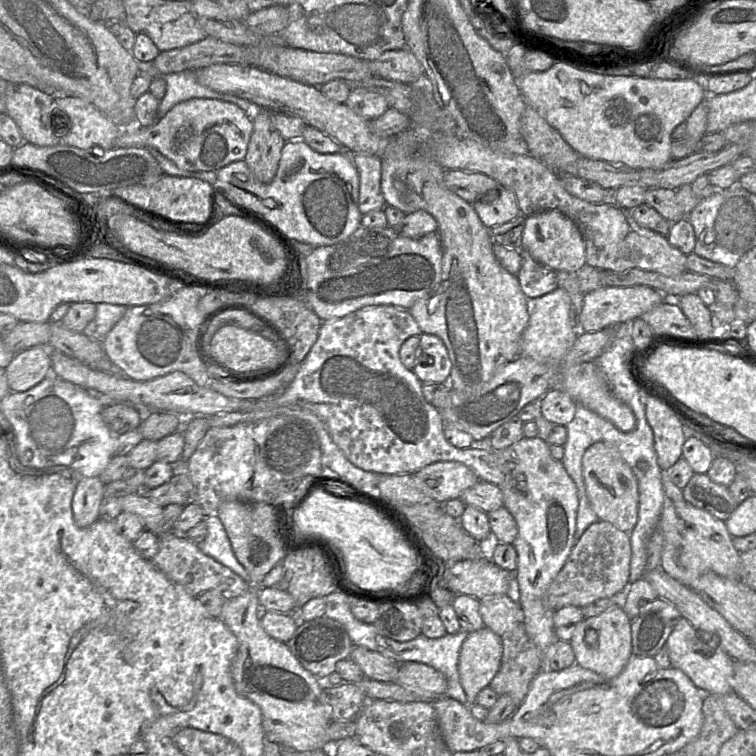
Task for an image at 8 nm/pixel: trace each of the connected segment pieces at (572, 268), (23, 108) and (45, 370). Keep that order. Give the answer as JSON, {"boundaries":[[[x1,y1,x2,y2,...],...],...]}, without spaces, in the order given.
{"boundaries":[[[548,210,526,217,522,232,522,249,537,262,555,272,576,272,586,264,585,246,576,224,561,212]],[[9,84,6,90,7,114,15,121,24,139,37,146,56,146,64,143,71,130,68,115,55,109,54,97,27,84]],[[36,345,14,355,6,367,11,391,26,391,51,374,51,347]]]}

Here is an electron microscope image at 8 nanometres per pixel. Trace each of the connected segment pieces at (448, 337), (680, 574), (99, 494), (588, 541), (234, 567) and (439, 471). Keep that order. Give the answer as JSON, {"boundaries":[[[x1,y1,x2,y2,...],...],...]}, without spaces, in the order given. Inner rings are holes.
{"boundaries":[[[383,156,381,159,380,187,386,205,401,210,405,215,417,210,424,210,437,221,437,232,443,250,441,277,433,290,417,300,408,311,423,333,436,335,445,344,451,360,449,389,470,390,488,382,500,366,520,356,521,337,529,320,529,299,523,293,517,277,509,273,497,261,493,253,494,242,490,236,490,229,482,223,472,204,445,186,444,175,448,170,426,157,390,158],[396,177,406,183,410,189,409,196,402,196,394,188,393,181]],[[664,497,659,528,663,534,661,568,673,579,689,586,706,572,739,580,740,553,735,549,725,522,688,502,673,503]],[[99,476,80,478,71,503,73,519,77,526,85,528,99,519,104,487,105,484]],[[600,520,591,524,549,586,543,597,544,606,553,612,565,606,582,608,627,590,630,585,630,560,630,533,620,531,612,524]],[[207,515,205,522,208,527,208,534,202,543,197,544,200,550,205,555,228,567,245,581,250,582,250,575,237,560,226,530,218,516]],[[456,461,429,464,415,472,413,478,420,491,439,503,460,498,464,490,479,481,470,468]]]}

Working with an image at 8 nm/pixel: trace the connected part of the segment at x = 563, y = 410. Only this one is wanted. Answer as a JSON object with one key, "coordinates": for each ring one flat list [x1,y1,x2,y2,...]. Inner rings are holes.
{"coordinates":[[553,388,540,398,540,415,555,424,566,426,576,412,576,402,561,388]]}

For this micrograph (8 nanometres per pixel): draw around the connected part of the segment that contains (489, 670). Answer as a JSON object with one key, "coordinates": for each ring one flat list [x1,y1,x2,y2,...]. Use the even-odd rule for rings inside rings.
{"coordinates":[[489,628,468,634,458,658,459,679,467,707,475,704,478,693,489,686,499,671,502,653,502,637]]}

